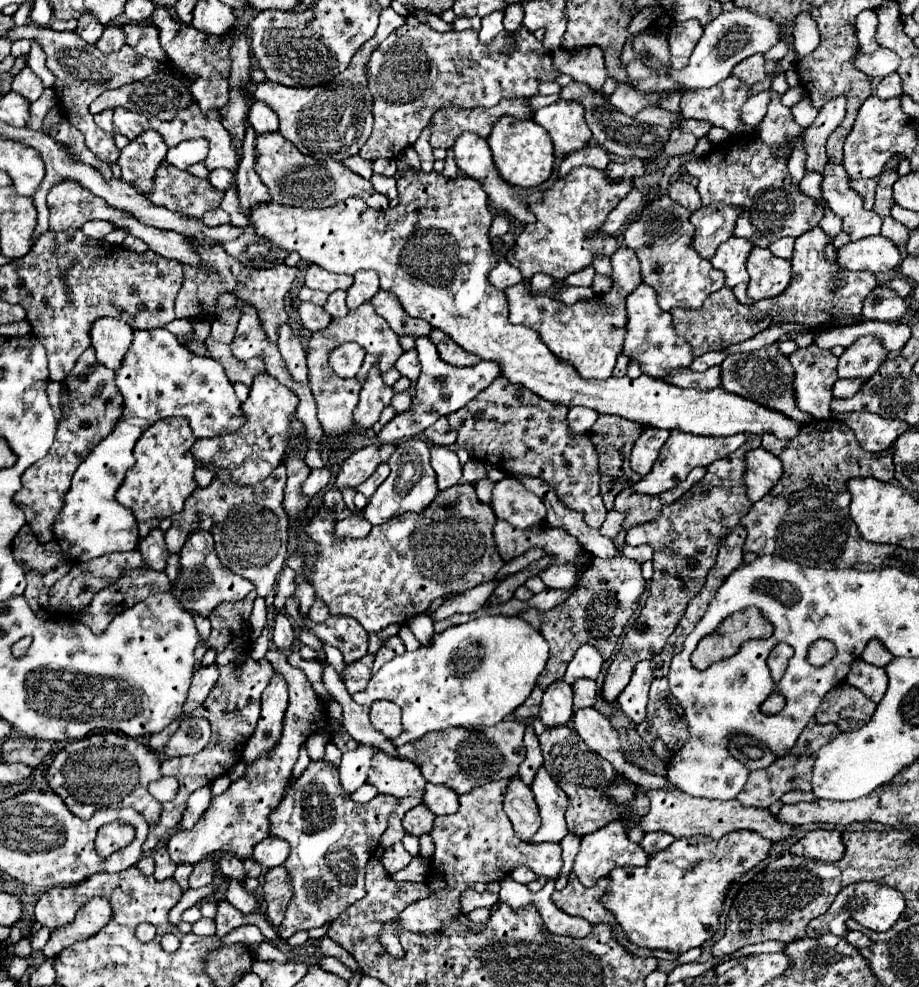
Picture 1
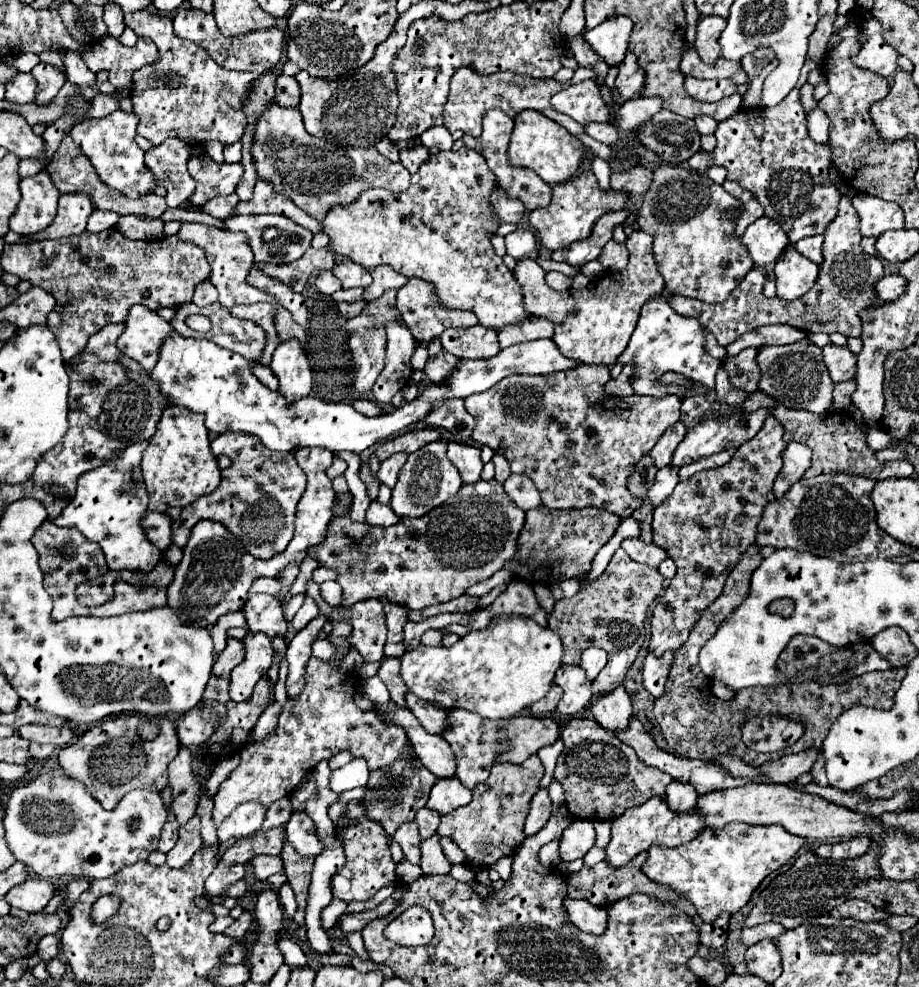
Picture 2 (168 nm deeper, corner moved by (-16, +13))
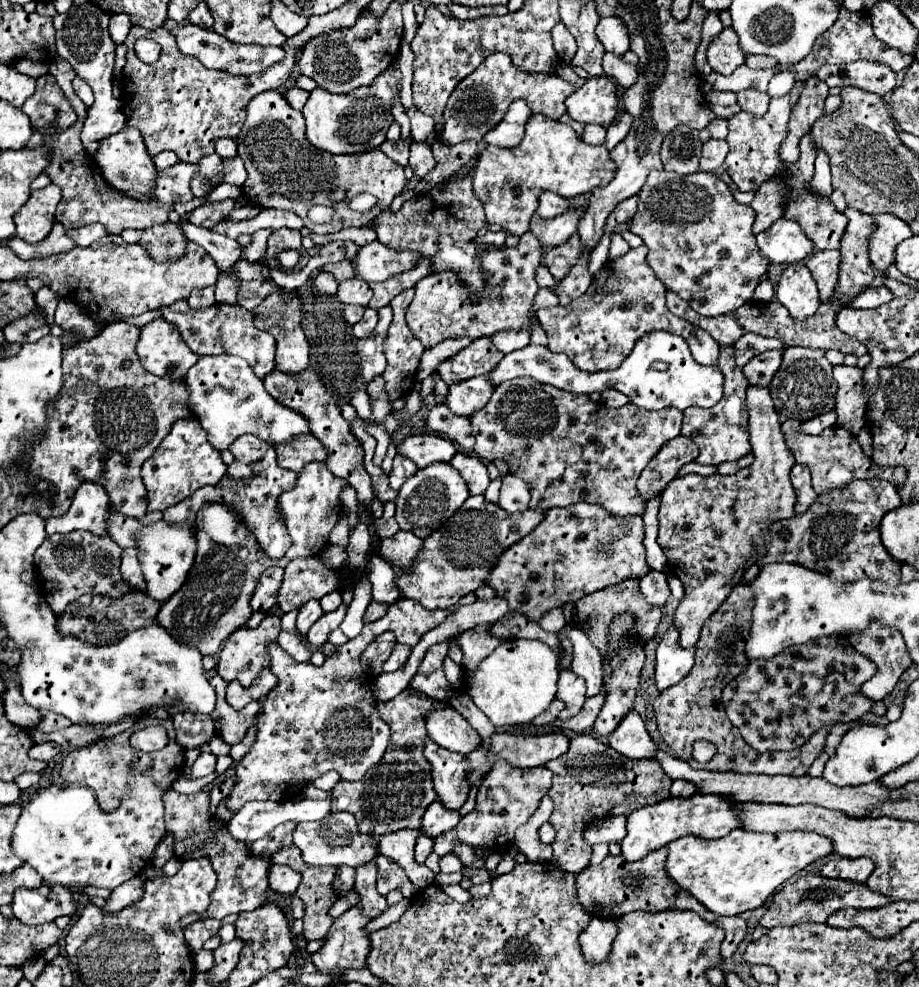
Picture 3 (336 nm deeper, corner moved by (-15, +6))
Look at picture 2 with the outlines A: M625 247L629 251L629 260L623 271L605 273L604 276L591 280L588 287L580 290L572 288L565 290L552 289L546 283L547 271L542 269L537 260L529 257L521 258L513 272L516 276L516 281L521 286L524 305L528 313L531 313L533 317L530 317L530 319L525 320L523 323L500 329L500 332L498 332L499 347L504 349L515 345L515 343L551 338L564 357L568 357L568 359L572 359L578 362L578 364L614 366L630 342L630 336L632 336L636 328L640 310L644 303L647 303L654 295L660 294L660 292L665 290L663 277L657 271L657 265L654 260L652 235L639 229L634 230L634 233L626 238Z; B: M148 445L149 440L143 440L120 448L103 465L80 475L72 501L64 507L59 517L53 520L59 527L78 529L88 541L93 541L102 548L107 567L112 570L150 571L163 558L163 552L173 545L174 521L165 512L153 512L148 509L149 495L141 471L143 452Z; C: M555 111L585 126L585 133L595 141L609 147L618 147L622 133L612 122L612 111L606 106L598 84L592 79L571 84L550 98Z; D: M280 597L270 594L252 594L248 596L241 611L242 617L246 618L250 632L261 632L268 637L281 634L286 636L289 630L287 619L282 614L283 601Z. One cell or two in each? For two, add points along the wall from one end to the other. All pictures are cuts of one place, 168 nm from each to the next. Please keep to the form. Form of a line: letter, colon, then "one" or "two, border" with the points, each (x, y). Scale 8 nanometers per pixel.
A: two, border (533, 316), (543, 316), (552, 324), (553, 334), (551, 337)
B: two, border (148, 509), (141, 517), (140, 525), (147, 539), (162, 552)
C: two, border (611, 121), (590, 122), (584, 125)
D: one

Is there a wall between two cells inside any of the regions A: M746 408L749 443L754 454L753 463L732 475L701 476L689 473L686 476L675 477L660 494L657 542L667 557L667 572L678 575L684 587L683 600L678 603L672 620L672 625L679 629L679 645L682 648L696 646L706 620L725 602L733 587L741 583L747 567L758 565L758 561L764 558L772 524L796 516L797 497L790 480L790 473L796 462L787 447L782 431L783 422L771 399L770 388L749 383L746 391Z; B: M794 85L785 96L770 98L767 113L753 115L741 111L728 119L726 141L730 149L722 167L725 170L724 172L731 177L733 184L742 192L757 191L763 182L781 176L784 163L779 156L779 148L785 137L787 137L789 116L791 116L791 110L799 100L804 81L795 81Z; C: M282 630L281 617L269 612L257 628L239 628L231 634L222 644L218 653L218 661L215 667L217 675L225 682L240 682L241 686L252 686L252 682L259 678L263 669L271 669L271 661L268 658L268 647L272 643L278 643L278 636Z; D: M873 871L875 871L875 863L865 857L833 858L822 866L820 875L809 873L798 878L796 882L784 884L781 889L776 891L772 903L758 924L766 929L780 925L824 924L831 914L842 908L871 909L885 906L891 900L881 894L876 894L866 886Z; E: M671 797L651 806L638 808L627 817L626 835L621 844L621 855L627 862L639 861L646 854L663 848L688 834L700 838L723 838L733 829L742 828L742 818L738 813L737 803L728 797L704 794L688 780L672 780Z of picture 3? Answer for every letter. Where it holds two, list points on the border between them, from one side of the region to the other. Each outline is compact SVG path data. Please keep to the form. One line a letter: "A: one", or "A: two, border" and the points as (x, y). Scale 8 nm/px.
A: one
B: one
C: one
D: two, border (820, 875), (843, 879), (865, 884)
E: two, border (698, 791), (688, 797), (671, 797)

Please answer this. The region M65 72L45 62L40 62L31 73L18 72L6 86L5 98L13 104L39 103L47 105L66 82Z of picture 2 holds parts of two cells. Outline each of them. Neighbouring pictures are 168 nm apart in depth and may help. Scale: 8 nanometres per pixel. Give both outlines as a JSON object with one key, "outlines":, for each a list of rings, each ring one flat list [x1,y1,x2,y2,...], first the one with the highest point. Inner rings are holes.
{"outlines":[[[40,62,31,74,38,82,38,89,36,92,36,102,40,105,47,105,56,98,56,94,66,82,65,72,62,72,60,68,55,67,45,62]],[[18,72,14,80,6,86,5,98,13,104,35,103,37,89,38,82,30,72]]]}

